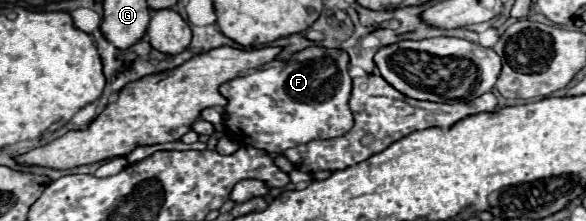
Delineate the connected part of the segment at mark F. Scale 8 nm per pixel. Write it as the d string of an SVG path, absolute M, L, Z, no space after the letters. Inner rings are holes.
M308 46L288 60L276 66L264 66L250 74L242 74L224 82L220 86L220 94L228 100L222 108L224 130L242 146L262 148L270 154L282 154L288 148L308 144L320 138L338 138L352 128L352 112L348 108L348 98L352 92L352 78L348 74L348 54L338 48L324 46Z

